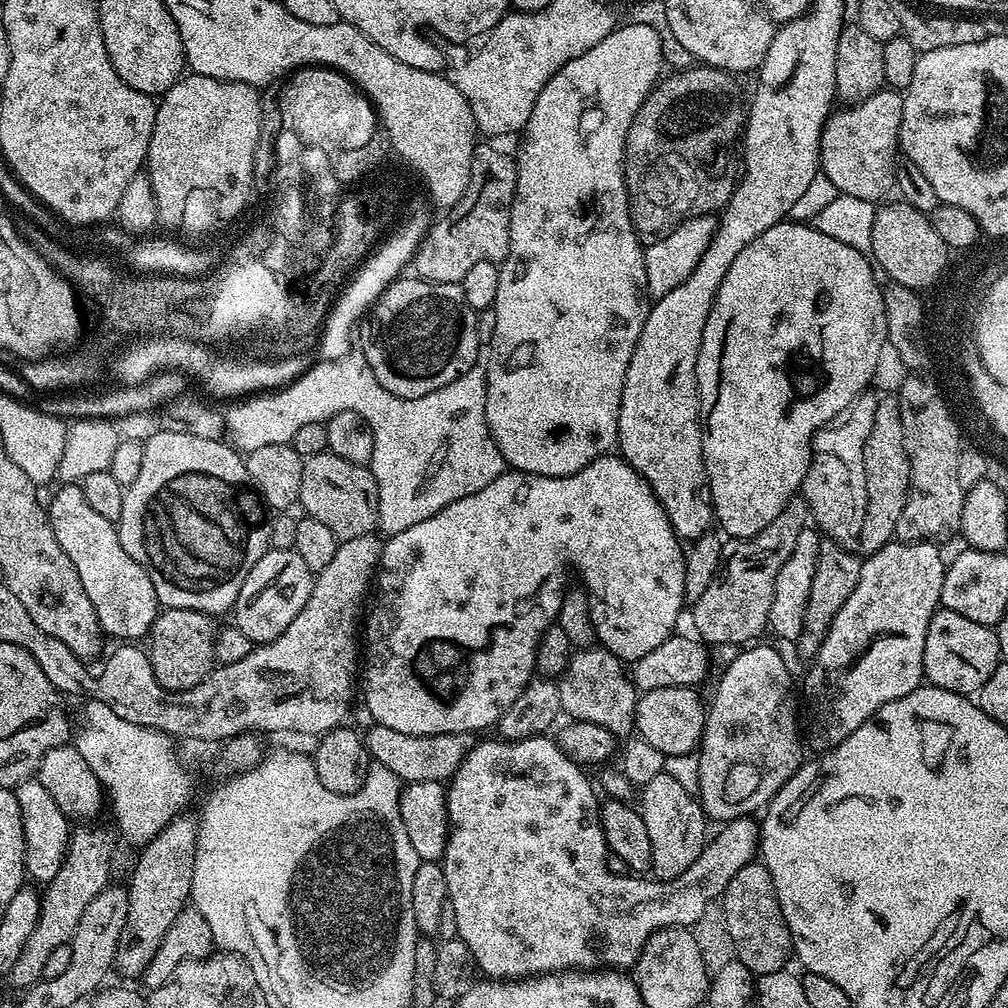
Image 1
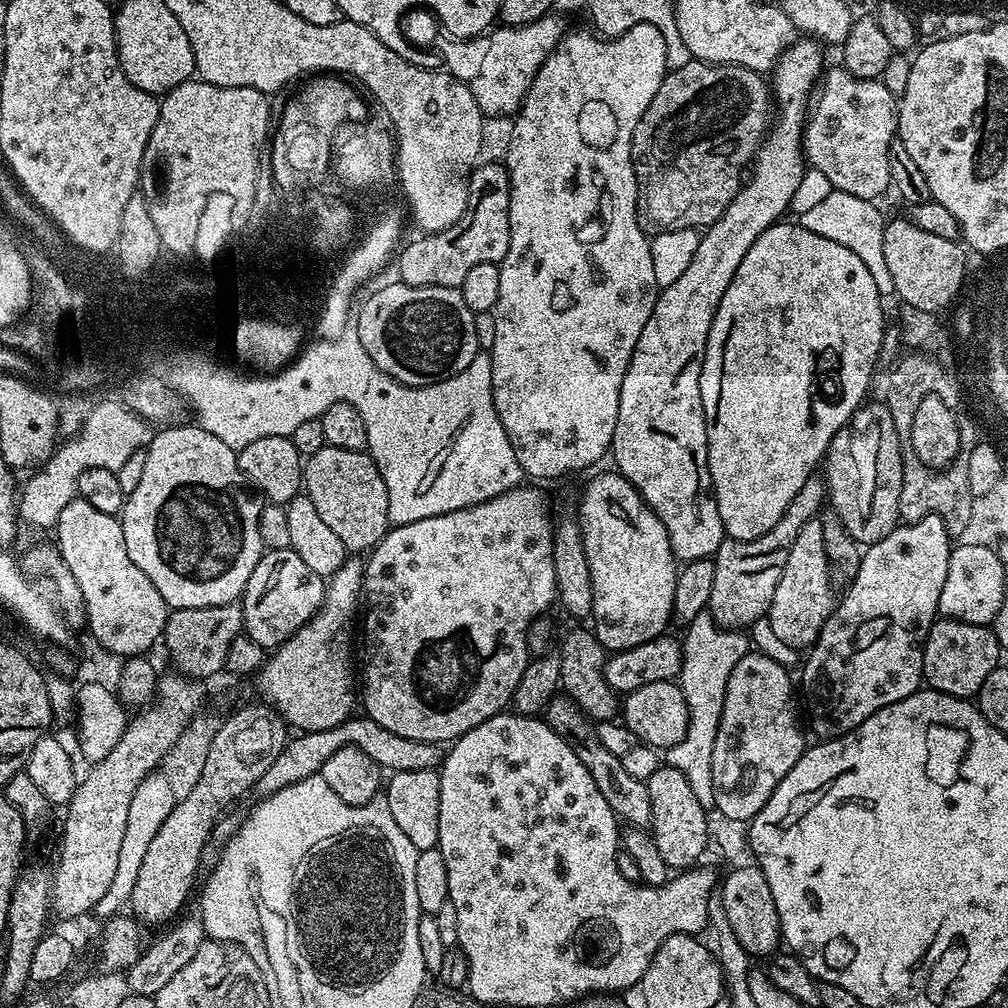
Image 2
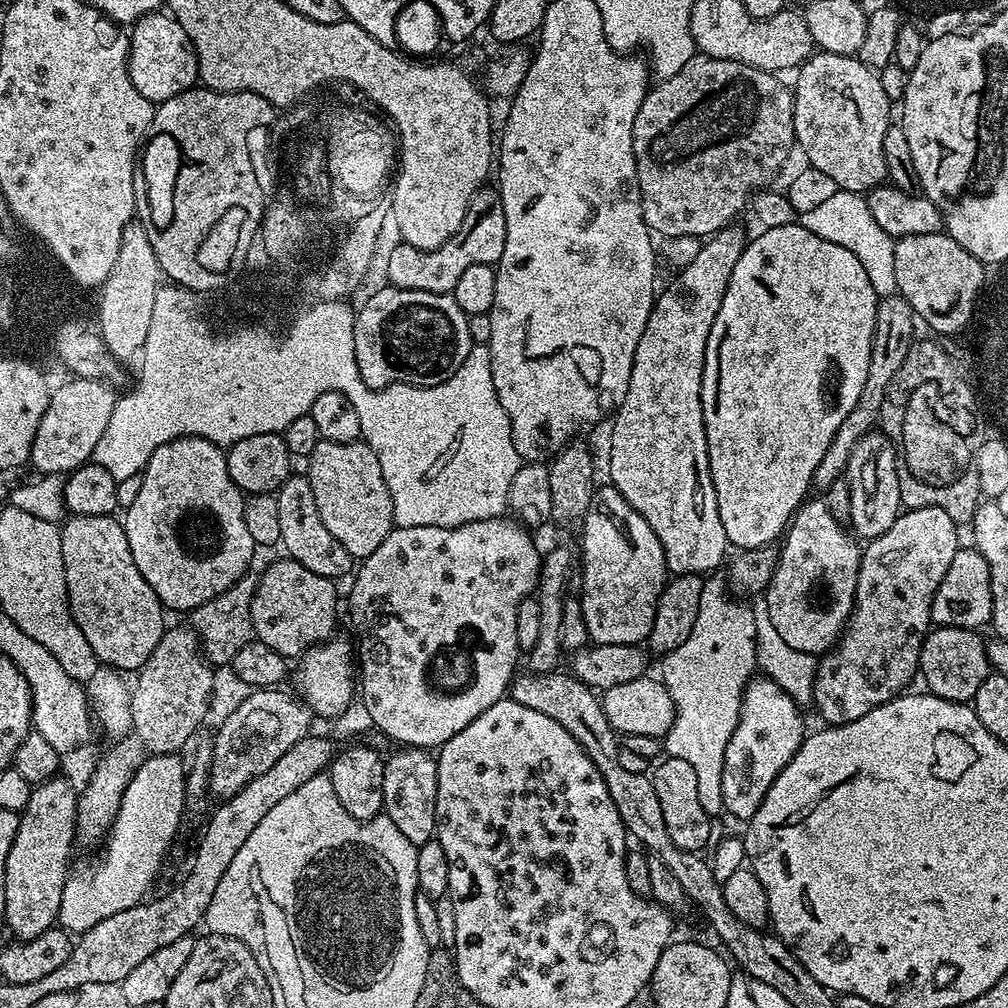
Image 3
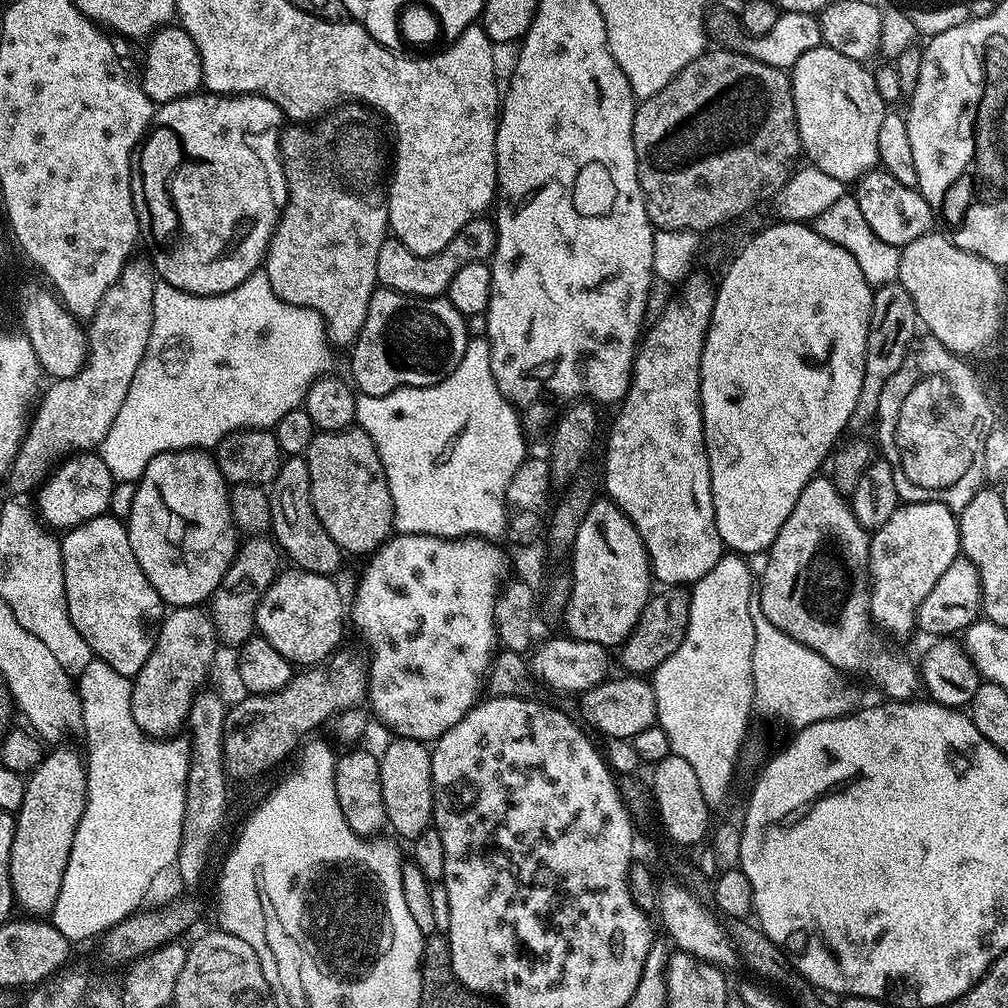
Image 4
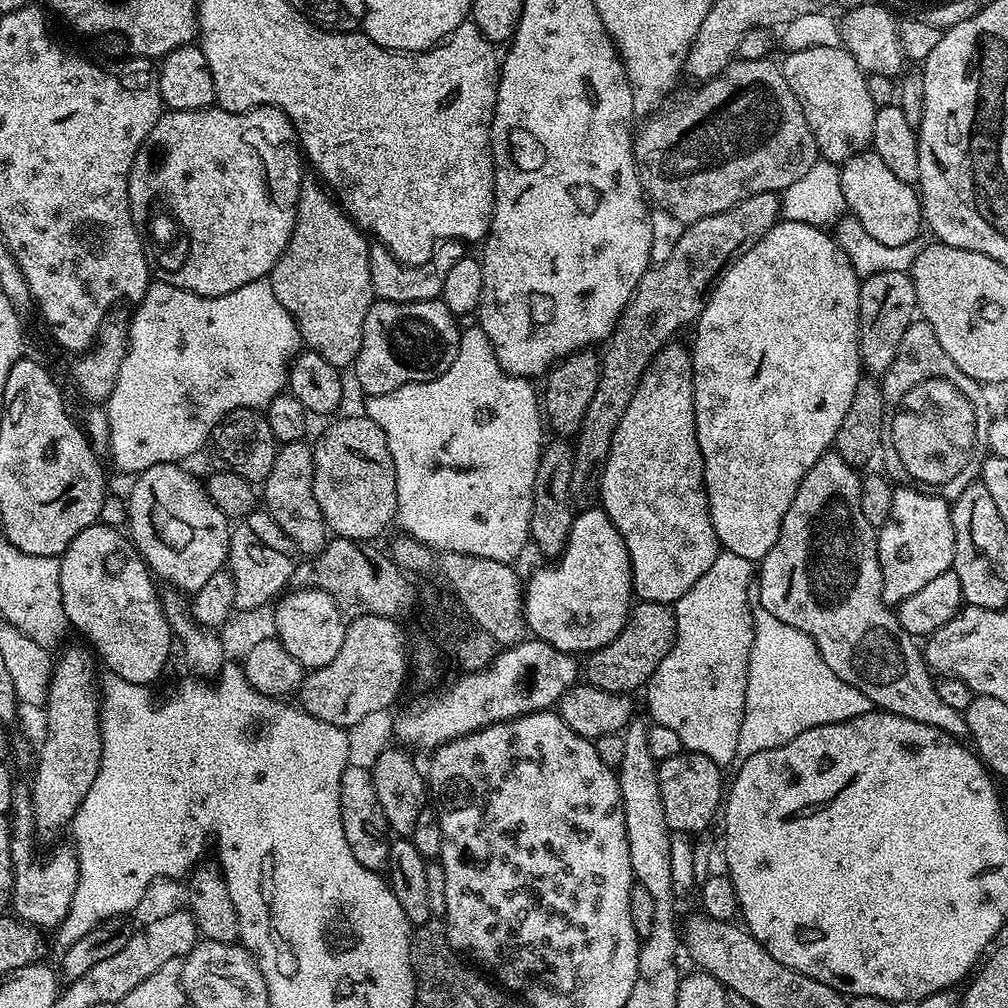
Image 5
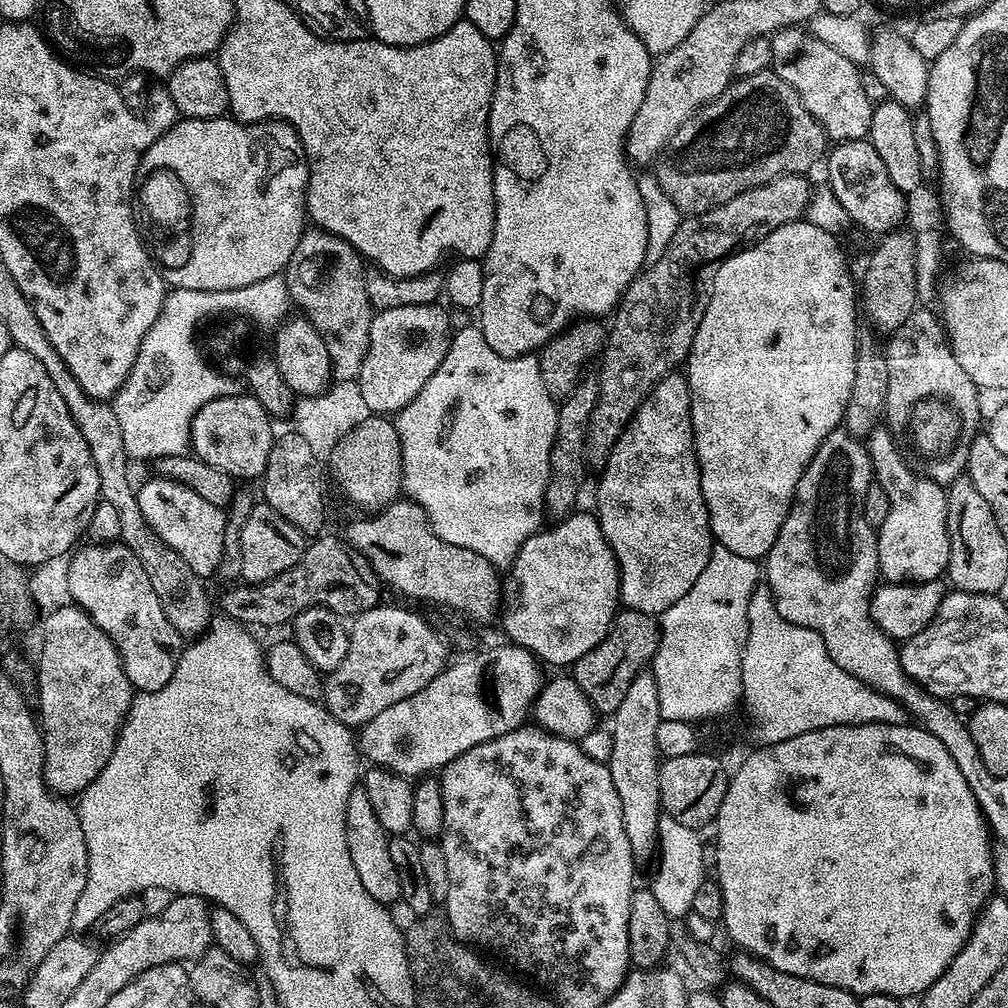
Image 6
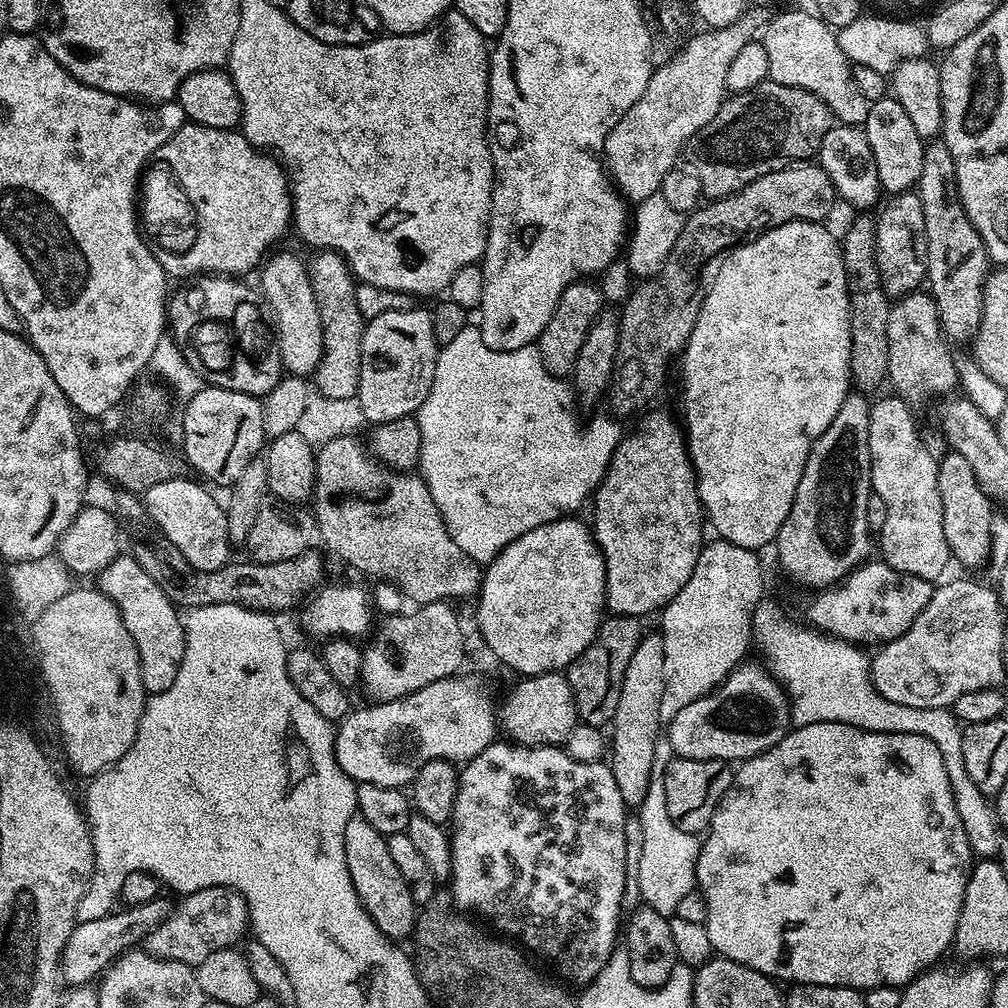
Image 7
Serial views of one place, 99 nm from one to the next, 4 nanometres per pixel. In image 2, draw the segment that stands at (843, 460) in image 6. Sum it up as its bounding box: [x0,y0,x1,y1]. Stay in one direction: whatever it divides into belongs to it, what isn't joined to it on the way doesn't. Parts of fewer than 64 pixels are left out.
[766,519,834,650]

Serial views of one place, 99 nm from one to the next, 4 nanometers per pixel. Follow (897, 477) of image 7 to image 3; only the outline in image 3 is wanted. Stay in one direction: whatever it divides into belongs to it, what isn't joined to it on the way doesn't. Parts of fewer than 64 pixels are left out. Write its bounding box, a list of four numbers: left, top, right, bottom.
[811,508,958,725]

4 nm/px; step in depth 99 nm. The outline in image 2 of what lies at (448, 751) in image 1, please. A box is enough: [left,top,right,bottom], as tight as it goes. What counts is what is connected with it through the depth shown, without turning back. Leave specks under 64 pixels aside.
[254,714,445,797]

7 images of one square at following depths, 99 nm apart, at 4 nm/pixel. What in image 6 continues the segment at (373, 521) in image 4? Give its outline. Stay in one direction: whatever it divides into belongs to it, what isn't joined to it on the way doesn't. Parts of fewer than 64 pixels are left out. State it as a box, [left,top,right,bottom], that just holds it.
[326,414,404,514]

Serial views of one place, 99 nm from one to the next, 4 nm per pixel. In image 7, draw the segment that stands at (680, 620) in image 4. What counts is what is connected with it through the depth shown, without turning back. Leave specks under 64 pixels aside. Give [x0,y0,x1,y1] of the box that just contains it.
[566,615,642,729]

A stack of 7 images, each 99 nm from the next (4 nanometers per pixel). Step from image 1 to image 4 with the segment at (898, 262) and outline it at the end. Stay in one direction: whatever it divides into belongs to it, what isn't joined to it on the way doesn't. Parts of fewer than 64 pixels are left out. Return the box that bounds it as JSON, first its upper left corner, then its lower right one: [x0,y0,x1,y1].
[898,230,1006,358]

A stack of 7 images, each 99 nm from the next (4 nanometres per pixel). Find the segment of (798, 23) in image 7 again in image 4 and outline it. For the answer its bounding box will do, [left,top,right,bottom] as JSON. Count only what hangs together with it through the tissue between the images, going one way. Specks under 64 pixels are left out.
[790,46,886,186]

